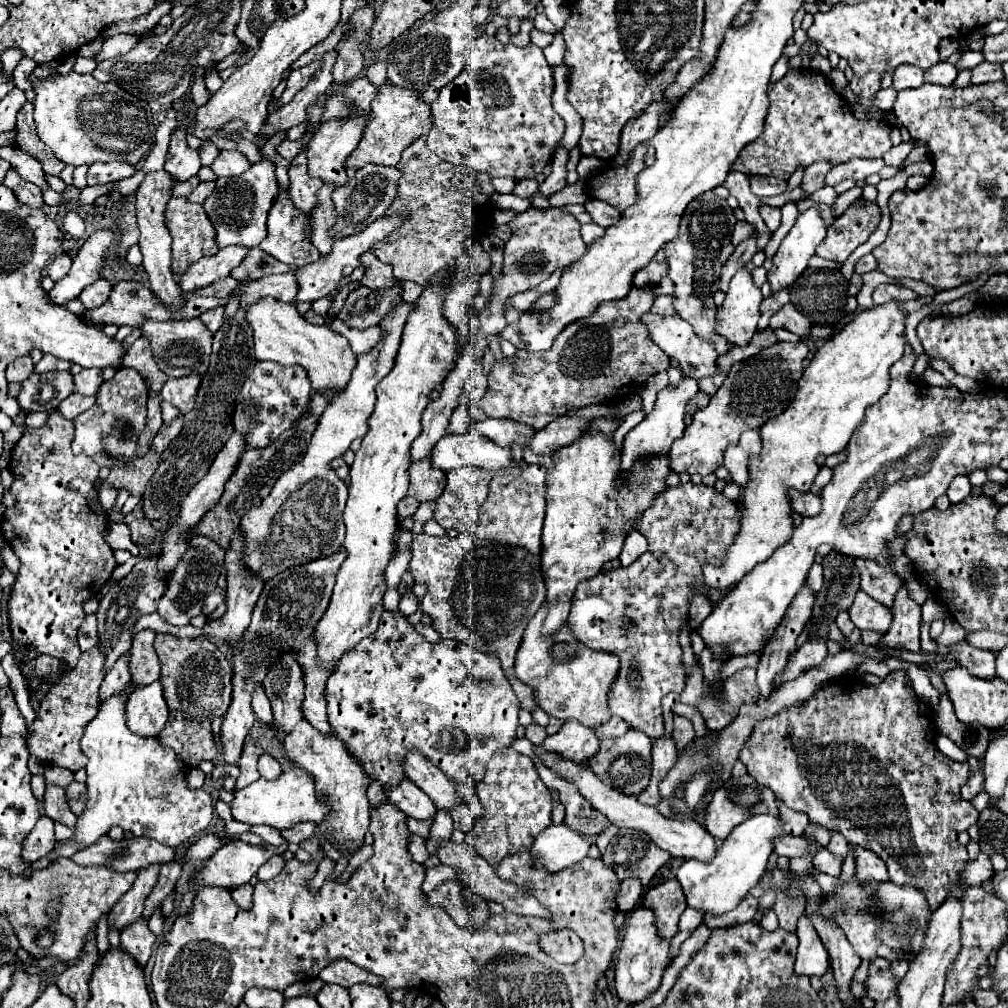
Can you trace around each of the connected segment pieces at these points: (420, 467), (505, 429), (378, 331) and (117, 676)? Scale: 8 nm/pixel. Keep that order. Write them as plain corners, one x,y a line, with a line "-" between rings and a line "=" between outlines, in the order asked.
429,459
425,463
417,463
417,467
409,467
409,495
419,501
437,499
445,489
445,473
429,467
=
487,417
485,421
479,421
479,423
475,421
471,425
475,431
479,431
481,435
485,435
487,439
491,439
501,447
509,447
511,443
527,443
535,433
523,423
513,423
513,419
505,419
505,417
503,419
=
331,323
331,329
341,333
341,335
345,335
349,339
351,349
353,349
355,355
369,353
385,337
385,331
379,325
377,327
369,327
369,331
353,331
351,327
345,327
343,323
=
121,655
115,665
111,667
111,671
107,673
107,677
103,679
101,683
101,695
99,699
103,701
105,697
117,693
117,691
123,691
127,687
127,683
131,681
131,673
129,673
129,655

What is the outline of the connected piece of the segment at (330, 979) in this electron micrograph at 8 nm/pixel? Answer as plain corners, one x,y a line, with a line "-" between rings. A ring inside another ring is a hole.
335,959
329,963
329,967
321,969
319,979
325,983
337,983
341,987
351,987
355,983
369,983
369,985
381,985
381,977
353,965
345,959

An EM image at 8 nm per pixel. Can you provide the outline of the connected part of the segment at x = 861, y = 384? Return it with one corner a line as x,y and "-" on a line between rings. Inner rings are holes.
891,299
883,305
875,305
867,311
857,313
853,317
853,321
849,321
835,337
825,341
825,345
815,353
815,357
811,359
809,367
803,371
803,377
797,383
799,389
797,389
793,403
781,415
777,415
775,419
769,419
769,423
765,423
765,427
761,427
761,431
759,431
763,449
757,457
751,459
751,463
749,463
751,481
745,487
743,495
739,497
739,501
745,507
745,513
741,515
741,531
729,547
725,565
721,565
721,567
705,565
703,567
707,585
717,587
717,589
727,589
727,587
739,583
743,579
743,575
747,575
757,563
769,559
773,555
773,551
777,547
781,547
781,543
785,543
785,539
789,539
789,535
793,531
793,523
791,523
791,507
789,507
787,489
797,487
801,491
807,491
821,469
817,463
817,457
819,455
829,457
833,453
843,451
847,447
853,431
863,423
865,411
885,395
885,391
889,389
889,369
895,361
899,361
903,357
903,351
907,345
907,339
905,339
907,315
909,313
905,309
901,309
897,299

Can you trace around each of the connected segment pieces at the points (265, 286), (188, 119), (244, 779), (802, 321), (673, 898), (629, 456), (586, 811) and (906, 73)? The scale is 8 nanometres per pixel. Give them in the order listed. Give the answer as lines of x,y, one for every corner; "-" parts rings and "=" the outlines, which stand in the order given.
291,267
287,273
281,275
269,275
253,281
247,289
241,293
241,307
247,307
249,303
255,303
261,297
275,297
279,301
293,301
299,293
297,287
297,267
=
187,113
179,119
179,125
171,133
171,145
165,161
165,171
177,179
189,179
197,175
201,161
199,153
187,145
187,135
193,129
193,117
=
247,741
243,751
241,751
241,757
239,757
239,769
241,769
241,775
237,777
237,785
235,789
243,789
247,785
251,785
255,779
259,779
259,771
257,771
257,759
261,757
263,753
263,747
255,741
=
791,303
783,305
771,319
769,325
773,329
781,327
781,329
789,329
791,333
797,333
799,337
809,335
809,319
805,319
805,315
801,315
=
669,879
653,889
647,891
643,897
643,905
649,905
655,909
657,915
657,929
661,931
663,939
671,939
677,933
679,917
687,907
685,895
677,879
=
681,377
681,381
669,389
665,387
663,391
659,391
657,401
653,411
637,425
633,427
627,435
625,435
625,443
623,443
623,453
621,453
621,467
631,467
633,461
641,455
659,455
659,453
667,453
671,449
671,443
683,435
685,423
683,423
683,415
685,415
685,405
687,401
697,393
697,381
689,379
689,377
=
555,777
551,781
551,787
559,791
561,803
565,805
565,823
595,841
595,837
609,825
609,819
605,819
605,815
601,815
599,811
593,811
593,807
589,807
589,803
571,783
=
901,65
897,67
897,71
893,73
893,89
901,91
901,89
917,89
925,83
925,71
913,65

